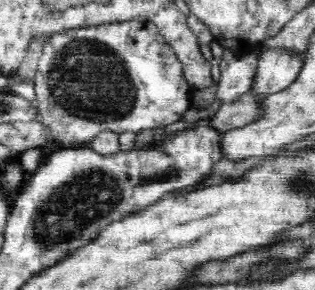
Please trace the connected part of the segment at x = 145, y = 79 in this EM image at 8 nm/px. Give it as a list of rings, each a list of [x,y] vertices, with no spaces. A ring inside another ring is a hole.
[[[142,17],[125,23],[110,23],[98,26],[80,26],[63,29],[62,31],[50,32],[43,41],[42,55],[39,57],[38,66],[35,74],[35,94],[37,102],[42,108],[42,119],[46,124],[53,128],[55,140],[63,146],[77,146],[83,142],[91,142],[103,130],[115,130],[116,132],[140,132],[148,128],[165,127],[172,124],[187,112],[192,103],[192,87],[188,85],[186,77],[183,75],[182,63],[174,55],[174,51],[167,44],[166,39],[158,30],[155,24],[150,21],[142,20]]]

